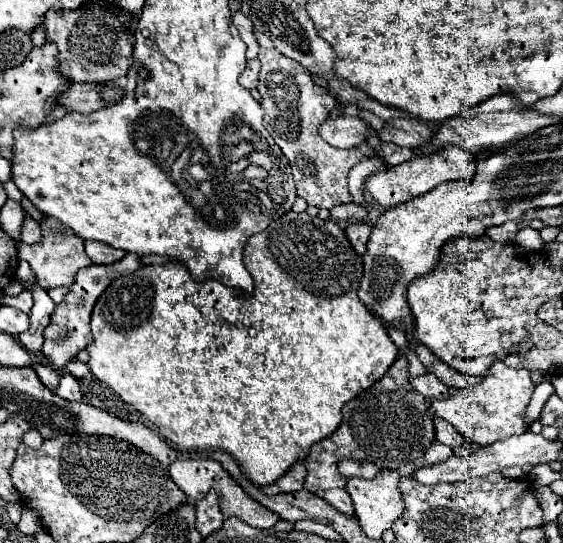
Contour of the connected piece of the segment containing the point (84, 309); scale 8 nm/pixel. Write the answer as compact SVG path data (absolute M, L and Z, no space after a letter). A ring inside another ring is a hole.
M126 253L122 261L114 263L114 265L88 265L84 269L78 271L76 281L70 287L70 293L64 297L64 305L56 305L54 313L52 313L52 321L44 331L44 347L42 353L54 363L56 369L64 369L66 361L74 359L76 353L80 349L84 349L90 341L94 341L92 331L90 331L90 313L92 307L96 303L96 299L102 295L102 291L116 279L122 275L130 275L136 269L142 267L142 257L136 253Z

